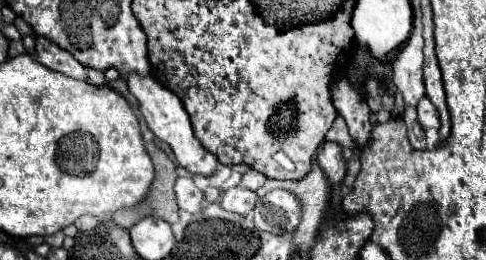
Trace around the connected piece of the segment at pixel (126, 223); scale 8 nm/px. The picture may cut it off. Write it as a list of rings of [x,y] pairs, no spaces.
[[[154,142],[146,144],[146,152],[150,154],[150,158],[154,162],[154,172],[156,172],[154,182],[142,202],[138,202],[132,208],[114,212],[112,218],[118,226],[130,228],[132,224],[136,224],[136,220],[142,220],[144,216],[156,216],[170,224],[174,224],[178,220],[178,204],[174,198],[176,168],[174,168],[172,160]]]

